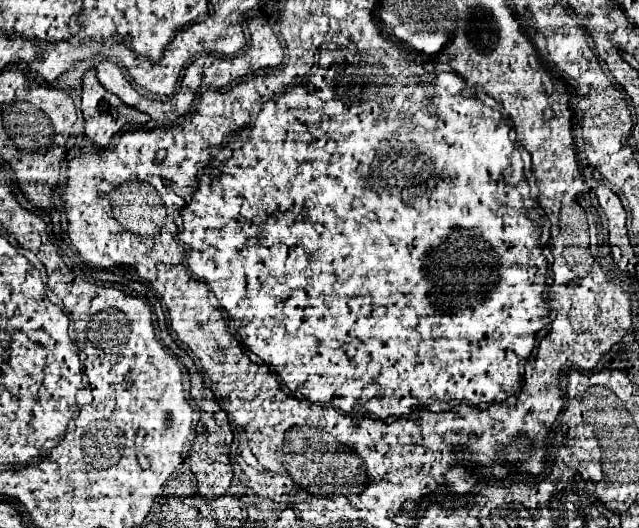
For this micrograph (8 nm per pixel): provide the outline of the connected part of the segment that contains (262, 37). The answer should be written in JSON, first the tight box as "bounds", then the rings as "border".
{"bounds":[217,18,283,86],"border":[[[247,18],[247,28],[251,44],[233,58],[217,58],[217,86],[227,86],[247,72],[277,68],[283,62],[283,48],[265,18]]]}

